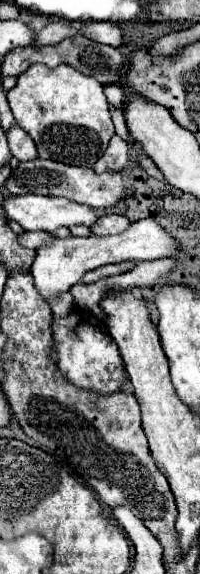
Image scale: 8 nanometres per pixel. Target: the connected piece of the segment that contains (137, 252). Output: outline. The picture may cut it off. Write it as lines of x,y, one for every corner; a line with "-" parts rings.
151,218
133,222
123,234
117,236
67,236
59,238
53,236
51,242
37,248
35,262
31,264
31,274
35,278
35,286
39,288
41,296
49,300
55,294
67,292
75,282
81,280
81,276
87,270
105,266
105,264
117,264
125,260
157,260
157,258
169,258
179,252
177,242

